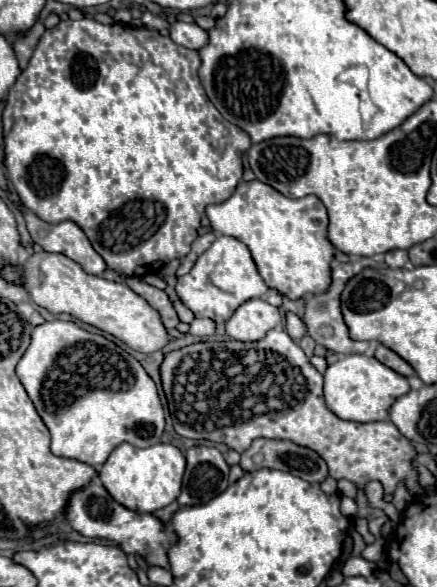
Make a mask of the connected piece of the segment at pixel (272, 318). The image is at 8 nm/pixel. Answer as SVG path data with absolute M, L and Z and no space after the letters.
M250 299L226 321L226 333L236 341L260 341L278 325L282 325L278 307L272 307L264 299Z

